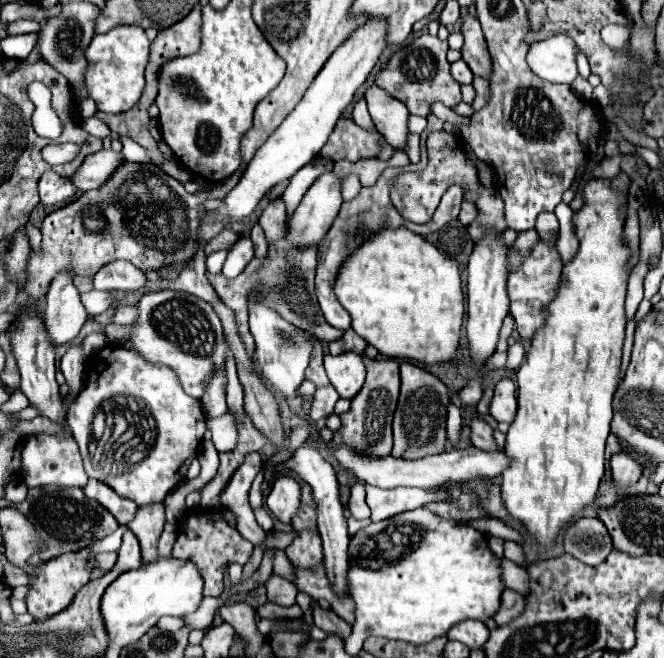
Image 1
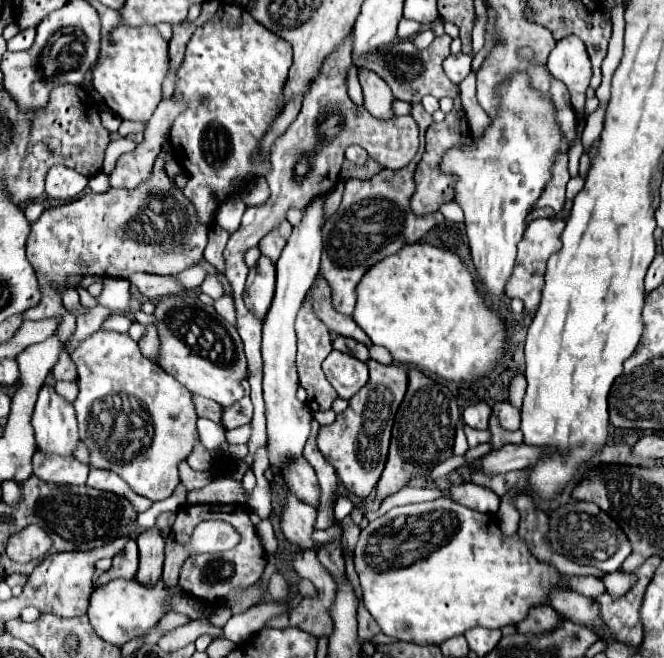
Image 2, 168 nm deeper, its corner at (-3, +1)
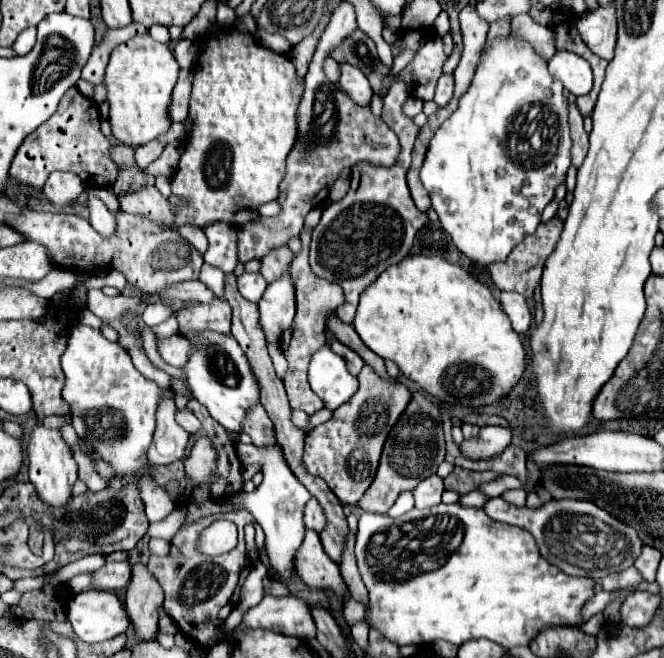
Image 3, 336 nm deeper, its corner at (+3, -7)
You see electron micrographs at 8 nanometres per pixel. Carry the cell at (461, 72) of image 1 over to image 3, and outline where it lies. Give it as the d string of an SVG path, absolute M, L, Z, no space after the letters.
M441 75L439 83L437 83L437 89L435 89L433 101L439 107L445 107L451 101L451 97L453 97L453 75Z

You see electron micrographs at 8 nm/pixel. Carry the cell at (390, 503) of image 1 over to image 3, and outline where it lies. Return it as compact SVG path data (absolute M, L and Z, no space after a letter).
M495 497L489 499L483 509L489 517L501 523L519 525L527 529L535 537L541 555L567 575L601 579L611 573L625 571L635 563L643 547L639 533L631 525L623 523L621 519L617 519L615 515L597 507L591 501L551 499L537 509L529 509L529 507L515 507L503 501L501 497Z

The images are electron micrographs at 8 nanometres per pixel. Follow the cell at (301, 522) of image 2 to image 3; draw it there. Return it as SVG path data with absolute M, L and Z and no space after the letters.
M305 531L305 539L295 557L295 571L313 589L329 589L339 601L347 601L347 585L339 573L339 567L321 549L317 533Z

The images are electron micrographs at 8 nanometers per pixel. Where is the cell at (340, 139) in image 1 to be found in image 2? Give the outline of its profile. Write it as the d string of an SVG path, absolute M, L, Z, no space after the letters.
M343 41L343 45L335 51L335 57L329 57L323 65L323 71L313 81L309 95L303 99L301 113L271 147L271 171L267 173L267 183L271 189L269 199L259 207L247 207L243 215L241 227L231 235L225 257L227 257L227 273L233 287L235 311L239 317L239 335L245 343L245 355L251 367L251 401L255 407L263 401L261 391L261 321L251 317L251 313L243 305L243 285L247 279L247 267L243 263L243 253L249 247L255 247L287 213L287 209L297 207L303 209L313 197L325 195L337 183L337 175L345 157L345 149L349 145L361 145L371 157L375 157L387 169L405 167L417 153L419 147L419 127L413 117L393 117L391 121L375 119L365 107L357 107L347 95L347 71L353 65L351 61L351 45Z

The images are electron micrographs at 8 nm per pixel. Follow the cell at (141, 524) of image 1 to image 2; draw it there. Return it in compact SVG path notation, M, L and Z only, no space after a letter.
M147 529L139 533L137 545L139 545L137 581L143 583L159 581L163 571L163 549L165 549L165 539L161 537L159 529Z

